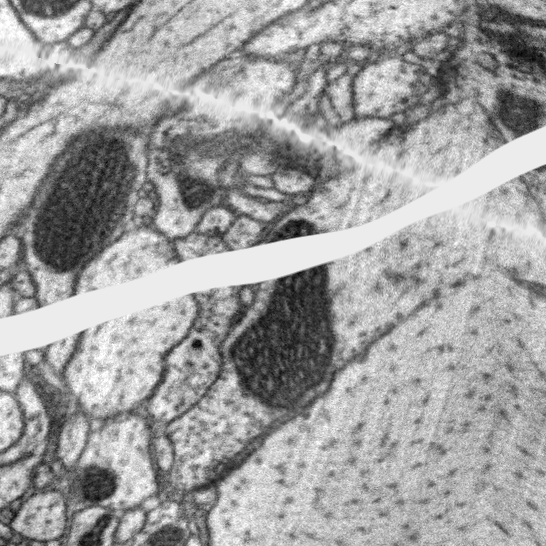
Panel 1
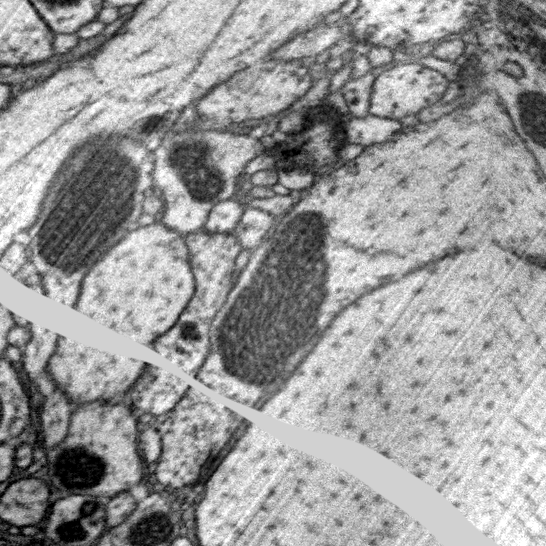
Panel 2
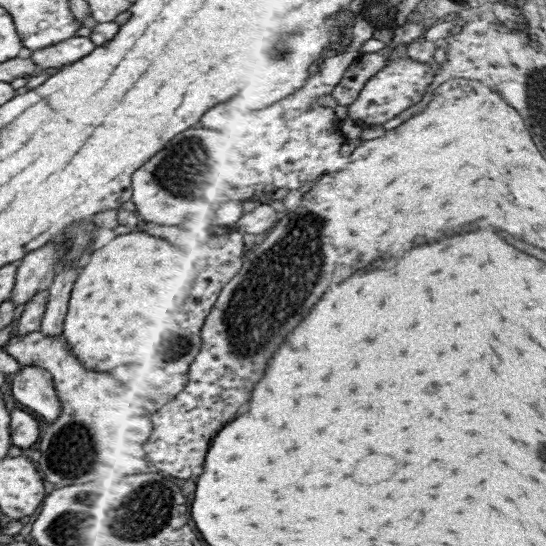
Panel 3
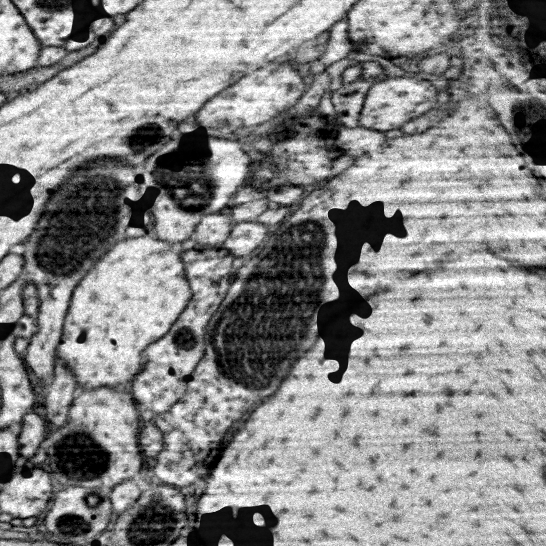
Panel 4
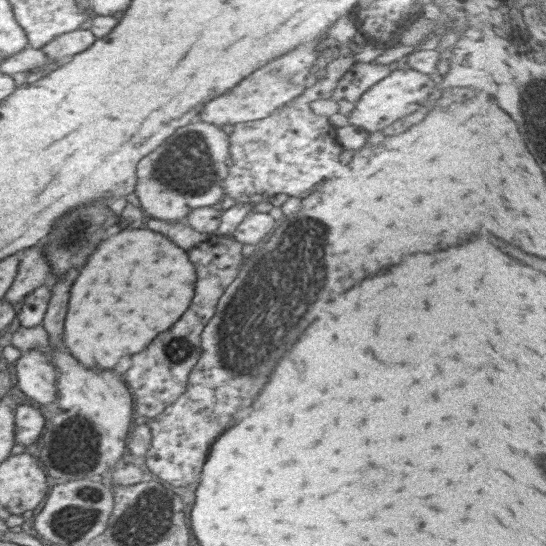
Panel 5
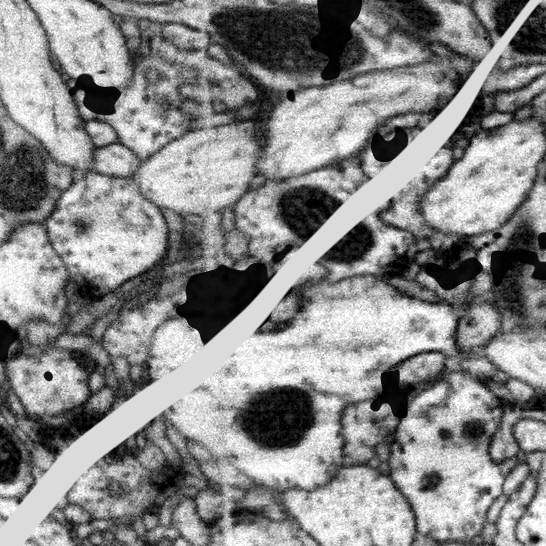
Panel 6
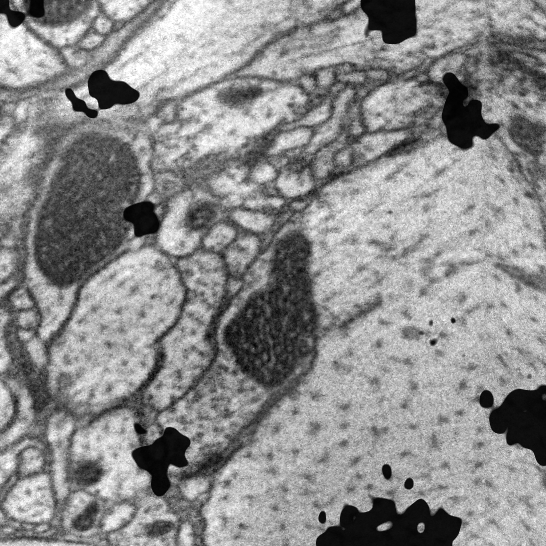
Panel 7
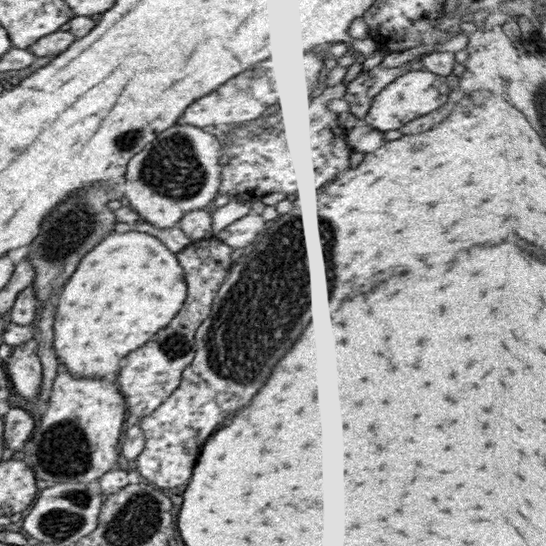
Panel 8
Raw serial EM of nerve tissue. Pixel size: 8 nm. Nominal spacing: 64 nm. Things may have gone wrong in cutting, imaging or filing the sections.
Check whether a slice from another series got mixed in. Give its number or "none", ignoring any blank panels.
6

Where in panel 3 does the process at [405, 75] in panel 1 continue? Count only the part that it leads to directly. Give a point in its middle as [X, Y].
[402, 82]

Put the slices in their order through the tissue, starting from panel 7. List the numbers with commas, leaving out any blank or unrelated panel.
7, 1, 2, 4, 8, 5, 3

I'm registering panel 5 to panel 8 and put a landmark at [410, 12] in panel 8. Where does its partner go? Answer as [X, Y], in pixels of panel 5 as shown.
[397, 13]

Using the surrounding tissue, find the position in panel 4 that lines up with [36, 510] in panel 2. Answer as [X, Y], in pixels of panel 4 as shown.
[40, 503]

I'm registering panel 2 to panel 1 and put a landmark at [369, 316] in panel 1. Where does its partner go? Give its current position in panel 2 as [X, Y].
[360, 276]

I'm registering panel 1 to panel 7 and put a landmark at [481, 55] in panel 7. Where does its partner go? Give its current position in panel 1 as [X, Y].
[468, 35]

